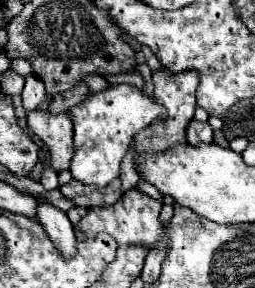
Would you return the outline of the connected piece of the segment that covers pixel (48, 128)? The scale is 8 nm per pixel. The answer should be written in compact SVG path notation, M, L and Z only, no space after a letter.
M36 109L28 115L28 127L50 147L50 165L54 171L68 169L74 155L74 127L70 113L50 113L48 109Z

